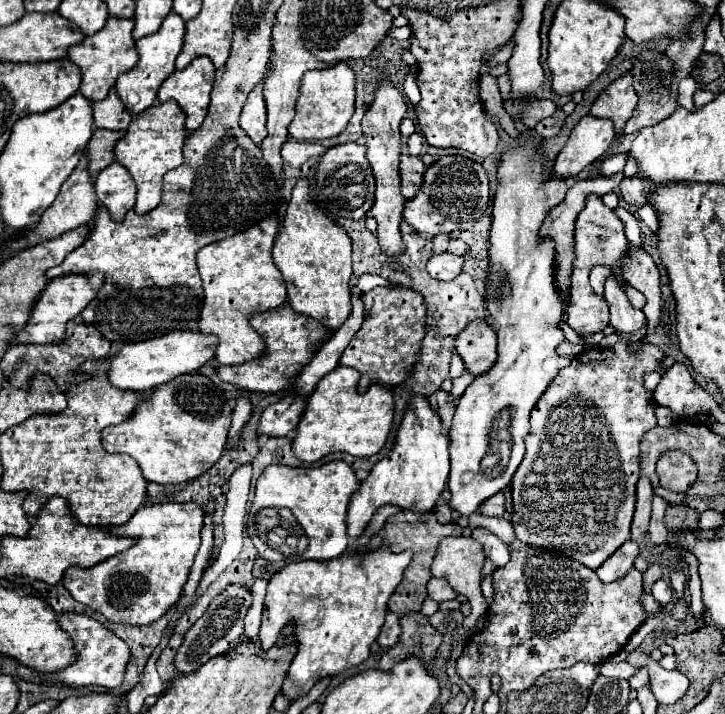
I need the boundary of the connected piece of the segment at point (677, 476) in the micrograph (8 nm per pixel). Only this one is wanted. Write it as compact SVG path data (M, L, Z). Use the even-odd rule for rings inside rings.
M670 451L660 457L657 464L657 474L660 484L673 492L686 493L690 485L694 485L698 469L688 453Z

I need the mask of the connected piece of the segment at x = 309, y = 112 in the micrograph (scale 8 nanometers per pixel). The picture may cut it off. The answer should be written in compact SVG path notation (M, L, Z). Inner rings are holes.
M340 61L328 69L308 71L302 79L300 97L296 105L296 117L288 127L288 133L296 141L320 141L340 135L354 113L354 71Z

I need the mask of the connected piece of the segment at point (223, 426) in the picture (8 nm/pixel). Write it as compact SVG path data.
M190 373L190 375L180 375L170 383L156 387L150 393L150 399L142 401L128 421L114 427L106 427L102 431L102 445L108 453L130 455L140 465L146 481L160 485L180 485L180 483L190 483L196 477L204 475L220 459L228 439L230 423L232 423L232 407L224 391L222 389L218 391L218 385L210 381L206 375Z

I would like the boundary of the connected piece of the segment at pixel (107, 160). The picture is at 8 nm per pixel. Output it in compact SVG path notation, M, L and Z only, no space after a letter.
M96 129L90 143L88 143L88 157L90 157L90 175L98 175L104 167L116 161L114 157L114 145L124 137L124 131L108 131L108 129Z

